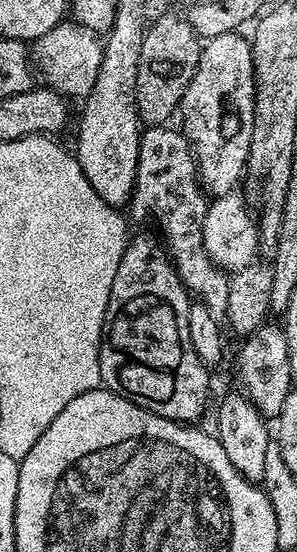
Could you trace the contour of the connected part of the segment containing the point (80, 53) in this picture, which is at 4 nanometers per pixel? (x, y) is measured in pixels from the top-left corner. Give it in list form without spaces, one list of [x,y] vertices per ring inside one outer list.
[[[63,21],[51,29],[51,33],[43,33],[43,37],[31,43],[31,59],[40,78],[41,75],[45,78],[42,79],[44,86],[76,101],[84,100],[91,93],[91,85],[95,85],[95,77],[99,73],[102,54],[102,40],[93,31],[72,21]]]

